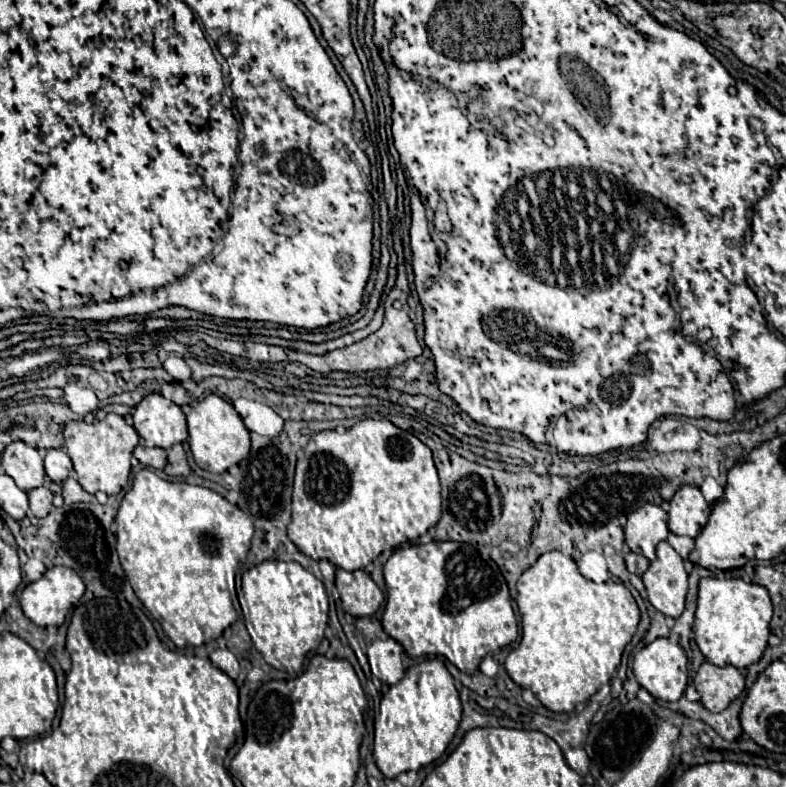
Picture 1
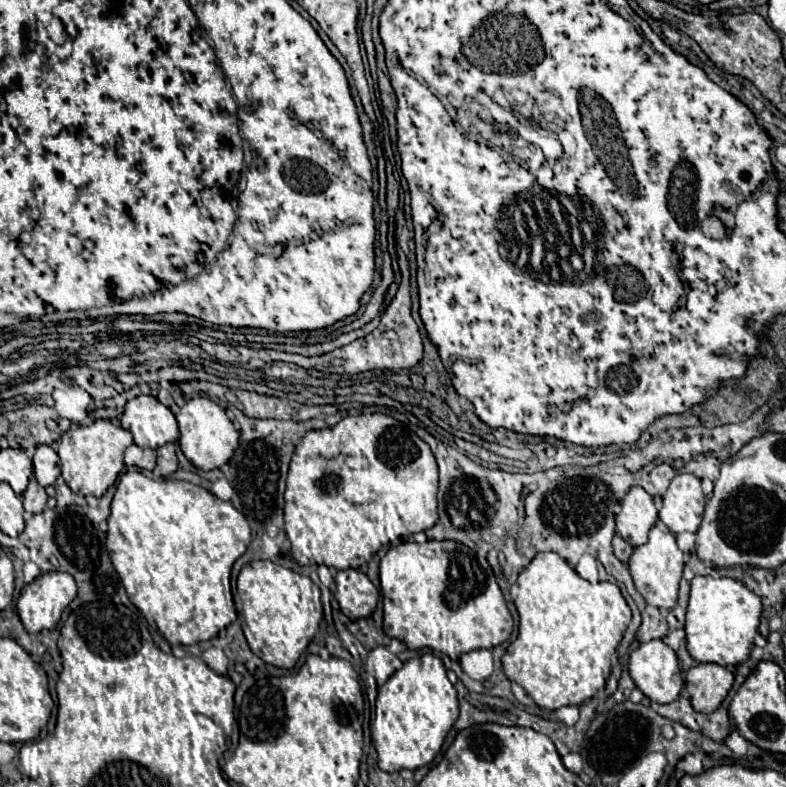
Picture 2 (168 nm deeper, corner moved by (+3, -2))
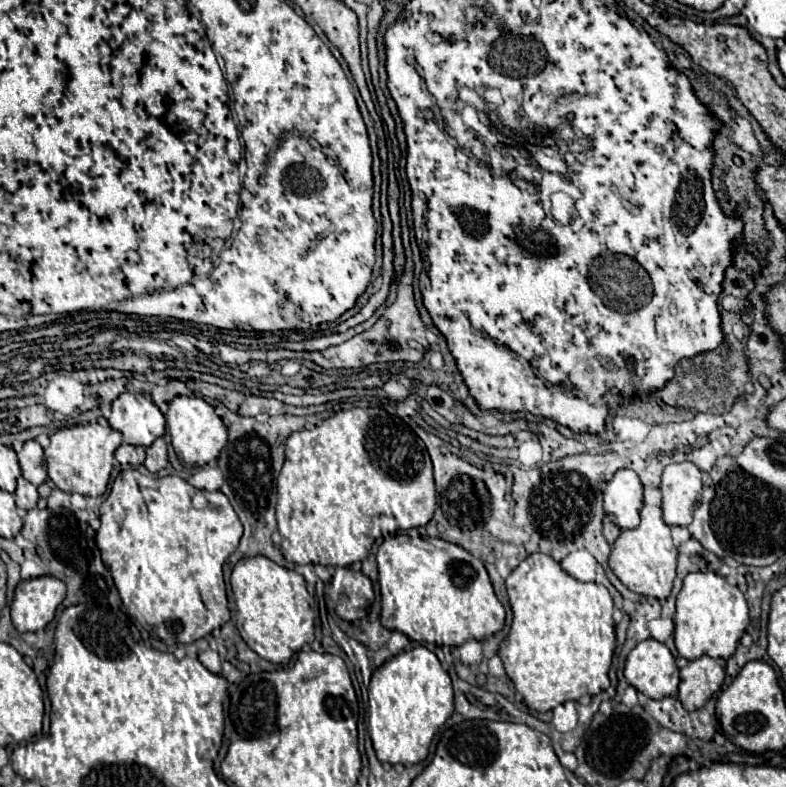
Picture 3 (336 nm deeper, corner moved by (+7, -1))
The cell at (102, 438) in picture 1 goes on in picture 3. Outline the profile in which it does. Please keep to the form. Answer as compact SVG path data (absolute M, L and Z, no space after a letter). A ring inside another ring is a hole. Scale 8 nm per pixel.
M98 423L88 425L74 425L64 427L50 437L50 445L44 449L48 475L54 485L66 493L80 493L80 495L102 495L108 489L114 451L122 443L122 433L114 431L112 427L102 427Z

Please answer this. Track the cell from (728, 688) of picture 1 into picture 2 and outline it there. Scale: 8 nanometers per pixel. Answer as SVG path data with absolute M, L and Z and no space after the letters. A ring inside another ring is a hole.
M696 664L686 672L686 688L690 692L690 702L696 712L714 712L728 690L732 688L734 674L720 664Z

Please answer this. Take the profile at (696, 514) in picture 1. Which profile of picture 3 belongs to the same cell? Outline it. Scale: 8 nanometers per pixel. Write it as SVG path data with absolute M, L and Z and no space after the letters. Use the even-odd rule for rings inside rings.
M688 461L668 465L662 473L660 491L664 523L686 527L692 523L692 513L700 501L702 471Z

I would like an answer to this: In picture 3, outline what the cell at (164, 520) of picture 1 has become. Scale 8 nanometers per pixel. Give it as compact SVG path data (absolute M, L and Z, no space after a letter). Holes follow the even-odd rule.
M126 469L114 479L110 495L100 507L100 521L102 527L96 533L96 545L102 553L102 561L112 573L124 607L150 635L186 645L228 623L230 611L222 565L238 547L242 523L224 493L200 491L175 475L153 477L136 469ZM198 493L206 499L204 507L194 505Z

